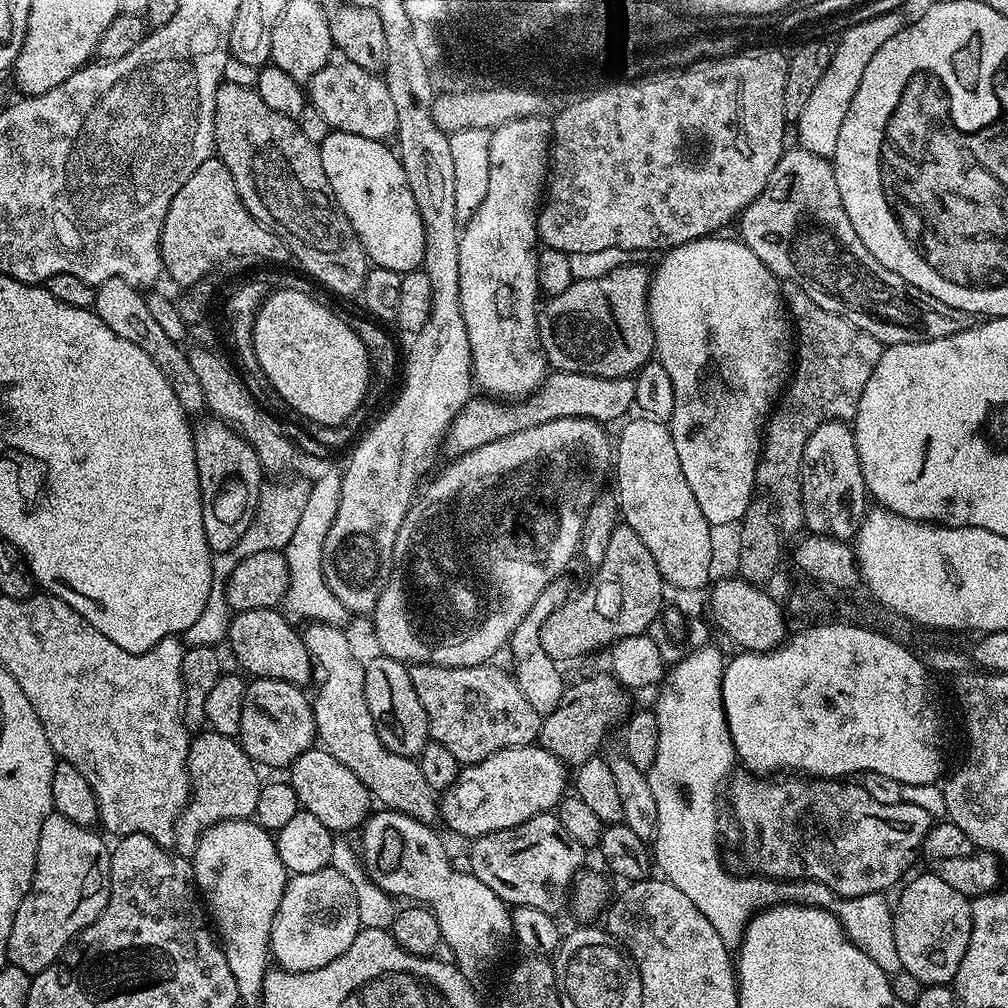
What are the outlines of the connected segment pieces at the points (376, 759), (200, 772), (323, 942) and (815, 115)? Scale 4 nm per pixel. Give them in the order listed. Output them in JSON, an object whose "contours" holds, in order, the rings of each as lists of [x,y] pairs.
{"contours":[[[[309,623],[308,629],[303,629],[302,635],[306,642],[306,650],[312,655],[314,661],[314,689],[316,697],[311,697],[310,703],[314,722],[316,723],[316,735],[322,747],[342,766],[354,770],[358,778],[368,787],[369,792],[377,801],[380,800],[385,809],[401,812],[407,816],[413,816],[421,820],[423,824],[435,825],[440,815],[440,802],[435,788],[426,782],[422,775],[419,763],[411,756],[402,756],[386,750],[382,746],[382,738],[378,738],[378,730],[374,718],[370,714],[370,706],[366,706],[366,690],[364,689],[364,664],[356,657],[348,636],[343,627],[334,624]]],[[[211,730],[201,731],[191,737],[188,745],[188,777],[192,780],[192,791],[188,798],[188,805],[180,811],[180,817],[176,819],[174,838],[171,843],[171,847],[179,856],[192,857],[202,834],[210,830],[210,826],[227,820],[247,820],[255,817],[262,783],[259,771],[261,772],[261,769],[256,761],[244,753],[244,745],[239,739],[223,736]]],[[[331,866],[314,870],[314,874],[292,874],[289,875],[288,885],[282,894],[282,902],[278,902],[278,914],[274,914],[270,956],[286,972],[318,970],[334,962],[338,954],[346,951],[360,930],[356,887],[346,878],[346,874],[338,874],[338,870]]],[[[900,10],[887,12],[858,22],[845,32],[839,33],[832,50],[830,66],[826,66],[826,74],[822,74],[818,86],[814,86],[810,99],[802,109],[800,119],[795,121],[796,136],[800,139],[797,140],[799,147],[810,150],[810,154],[818,154],[825,158],[830,158],[836,153],[838,130],[842,130],[842,118],[846,118],[846,110],[850,110],[850,102],[854,102],[854,94],[862,82],[862,73],[870,63],[870,58],[878,54],[879,48],[884,43],[890,42],[894,34],[904,29],[906,17],[902,13]]]]}

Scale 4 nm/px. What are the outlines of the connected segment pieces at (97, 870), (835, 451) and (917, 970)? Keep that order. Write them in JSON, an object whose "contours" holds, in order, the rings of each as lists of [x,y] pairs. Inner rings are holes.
{"contours":[[[[55,811],[42,822],[32,885],[14,914],[14,926],[10,926],[8,963],[33,974],[46,970],[76,935],[102,914],[110,898],[112,854],[105,837],[92,831],[96,830],[78,826]]],[[[831,420],[818,426],[818,430],[810,434],[810,442],[806,442],[806,450],[802,454],[799,484],[802,486],[802,510],[807,531],[830,536],[834,540],[851,541],[860,531],[860,524],[866,515],[866,489],[862,478],[862,466],[858,462],[856,433],[845,421]]],[[[935,874],[914,876],[899,889],[900,901],[895,901],[892,917],[894,946],[898,946],[901,969],[912,974],[924,986],[951,985],[956,979],[956,971],[966,954],[972,933],[969,897],[942,882],[942,878]]]]}

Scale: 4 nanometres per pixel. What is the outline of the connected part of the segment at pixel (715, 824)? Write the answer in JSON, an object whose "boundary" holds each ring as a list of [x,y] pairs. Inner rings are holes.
{"boundary":[[[696,648],[689,656],[682,657],[673,668],[671,665],[659,685],[660,697],[654,705],[658,718],[658,754],[654,758],[654,766],[650,766],[647,772],[650,791],[658,806],[650,855],[655,871],[678,886],[678,890],[682,890],[682,894],[686,894],[686,898],[690,898],[698,910],[702,910],[702,914],[706,914],[710,926],[718,930],[718,938],[722,938],[725,947],[736,950],[748,928],[748,921],[757,911],[756,899],[760,896],[761,881],[739,880],[720,865],[720,796],[722,800],[722,789],[730,776],[728,770],[737,763],[722,702],[725,663],[726,656],[718,649]]]}

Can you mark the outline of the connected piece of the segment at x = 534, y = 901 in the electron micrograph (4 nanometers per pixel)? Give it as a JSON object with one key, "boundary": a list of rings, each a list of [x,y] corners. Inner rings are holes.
{"boundary":[[[540,812],[513,828],[477,836],[471,844],[472,875],[490,886],[505,904],[518,908],[530,906],[553,914],[560,914],[563,908],[565,911],[570,889],[585,867],[586,850],[562,827],[559,815],[552,812]]]}

